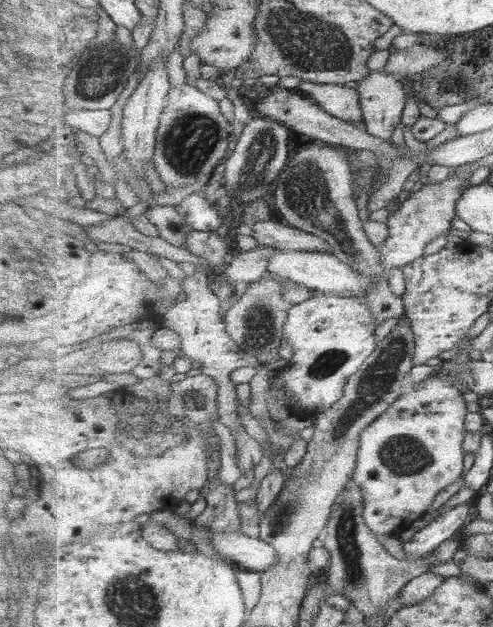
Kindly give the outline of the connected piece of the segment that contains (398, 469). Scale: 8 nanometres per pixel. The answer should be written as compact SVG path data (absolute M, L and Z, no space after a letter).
M429 376L428 379L418 382L415 389L410 394L403 394L379 417L364 430L360 438L360 449L357 451L356 472L353 473L351 484L360 486L363 489L364 511L363 516L369 529L377 536L379 535L398 535L402 530L407 529L415 520L430 512L429 508L433 506L437 494L457 482L459 478L465 478L465 470L470 470L465 466L465 438L469 438L469 426L465 426L465 416L469 414L469 402L463 400L463 394L457 390L457 386L452 386L445 379L435 376Z

